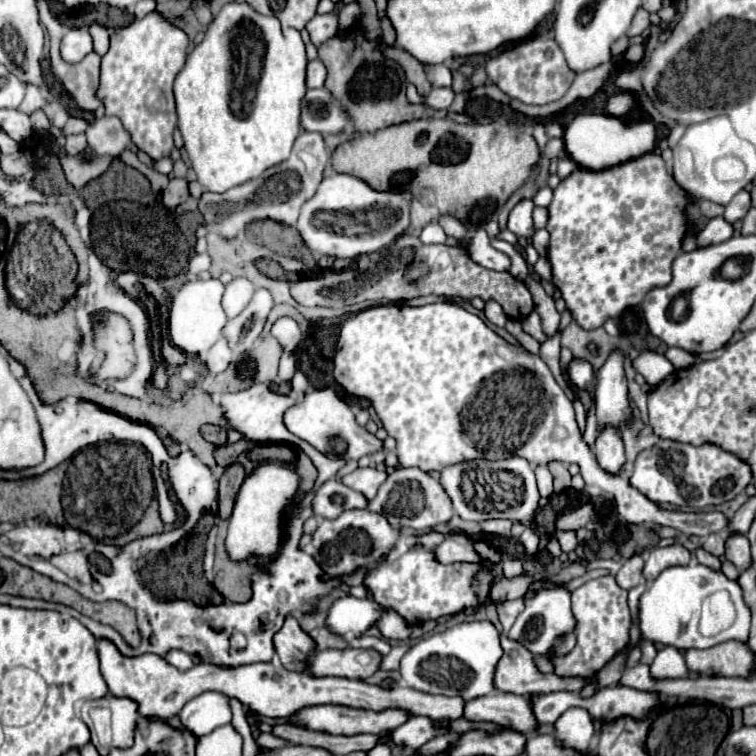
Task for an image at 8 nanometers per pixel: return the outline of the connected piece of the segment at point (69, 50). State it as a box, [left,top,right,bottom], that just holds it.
[60,28,94,64]

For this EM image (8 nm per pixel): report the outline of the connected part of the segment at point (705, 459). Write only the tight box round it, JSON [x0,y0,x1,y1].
[630,440,752,508]

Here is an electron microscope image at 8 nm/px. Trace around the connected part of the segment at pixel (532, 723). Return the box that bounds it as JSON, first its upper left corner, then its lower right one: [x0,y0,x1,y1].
[464,694,538,734]

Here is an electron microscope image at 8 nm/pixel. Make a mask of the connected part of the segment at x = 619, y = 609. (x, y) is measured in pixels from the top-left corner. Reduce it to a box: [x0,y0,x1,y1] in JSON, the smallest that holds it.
[554,576,632,676]

